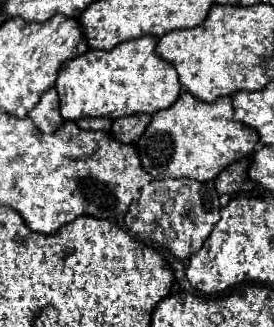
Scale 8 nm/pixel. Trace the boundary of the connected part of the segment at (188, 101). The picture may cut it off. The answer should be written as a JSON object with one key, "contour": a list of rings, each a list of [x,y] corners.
{"contour":[[[184,91],[178,101],[152,115],[152,121],[144,133],[144,139],[136,143],[144,169],[154,177],[192,177],[196,181],[214,181],[222,169],[250,155],[258,143],[258,133],[234,121],[232,97],[220,97],[212,103],[196,99],[192,93]]]}

